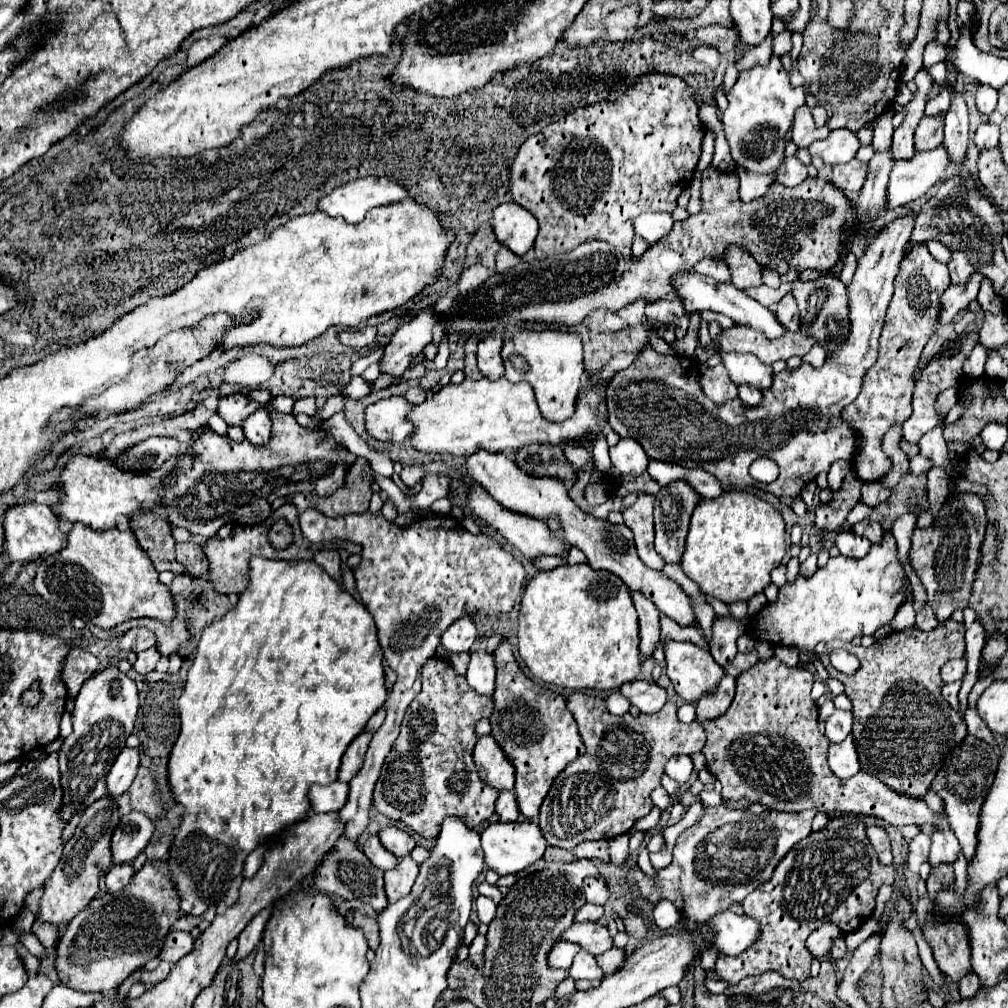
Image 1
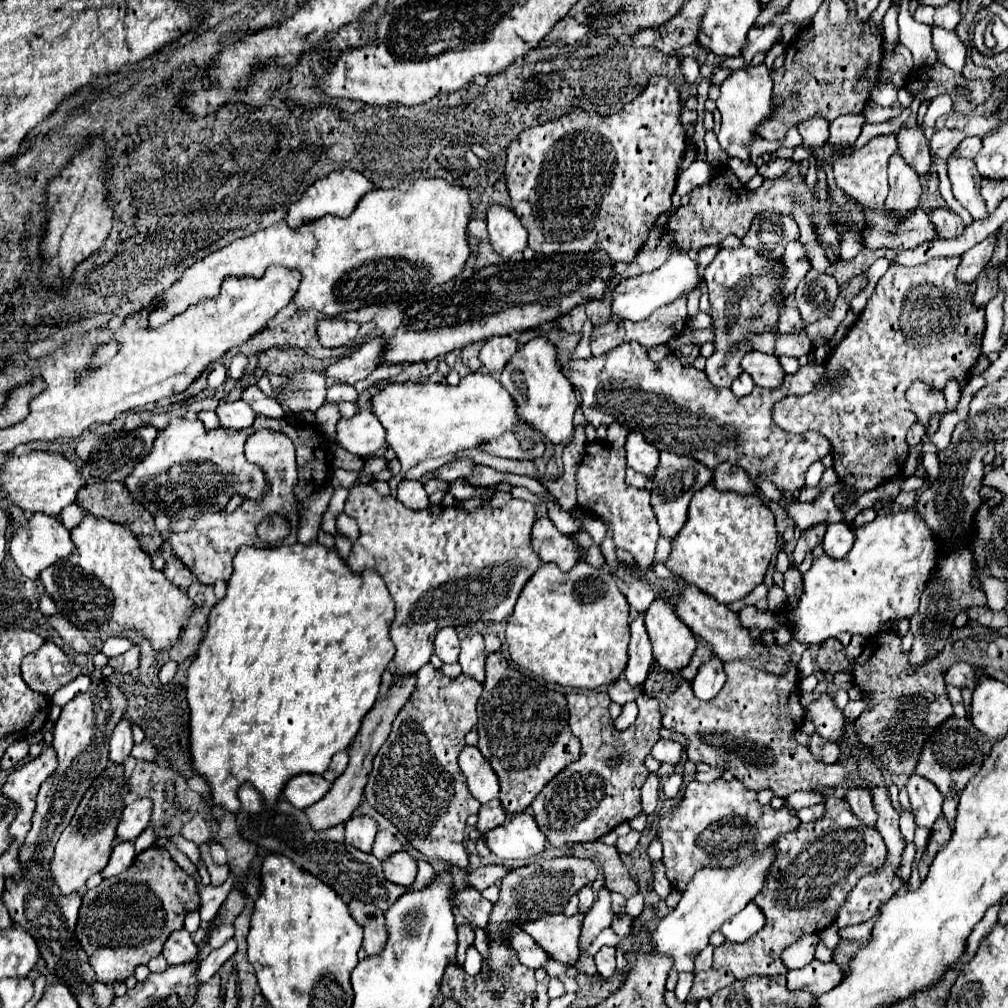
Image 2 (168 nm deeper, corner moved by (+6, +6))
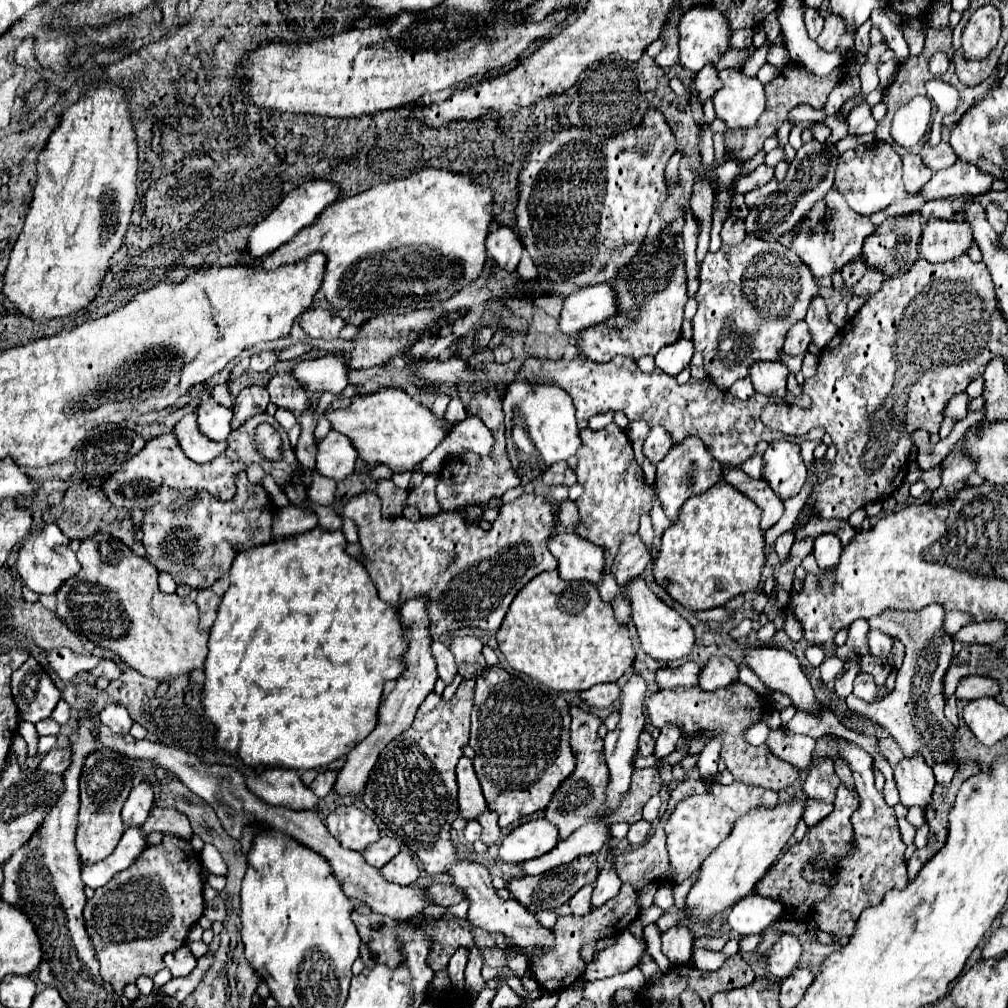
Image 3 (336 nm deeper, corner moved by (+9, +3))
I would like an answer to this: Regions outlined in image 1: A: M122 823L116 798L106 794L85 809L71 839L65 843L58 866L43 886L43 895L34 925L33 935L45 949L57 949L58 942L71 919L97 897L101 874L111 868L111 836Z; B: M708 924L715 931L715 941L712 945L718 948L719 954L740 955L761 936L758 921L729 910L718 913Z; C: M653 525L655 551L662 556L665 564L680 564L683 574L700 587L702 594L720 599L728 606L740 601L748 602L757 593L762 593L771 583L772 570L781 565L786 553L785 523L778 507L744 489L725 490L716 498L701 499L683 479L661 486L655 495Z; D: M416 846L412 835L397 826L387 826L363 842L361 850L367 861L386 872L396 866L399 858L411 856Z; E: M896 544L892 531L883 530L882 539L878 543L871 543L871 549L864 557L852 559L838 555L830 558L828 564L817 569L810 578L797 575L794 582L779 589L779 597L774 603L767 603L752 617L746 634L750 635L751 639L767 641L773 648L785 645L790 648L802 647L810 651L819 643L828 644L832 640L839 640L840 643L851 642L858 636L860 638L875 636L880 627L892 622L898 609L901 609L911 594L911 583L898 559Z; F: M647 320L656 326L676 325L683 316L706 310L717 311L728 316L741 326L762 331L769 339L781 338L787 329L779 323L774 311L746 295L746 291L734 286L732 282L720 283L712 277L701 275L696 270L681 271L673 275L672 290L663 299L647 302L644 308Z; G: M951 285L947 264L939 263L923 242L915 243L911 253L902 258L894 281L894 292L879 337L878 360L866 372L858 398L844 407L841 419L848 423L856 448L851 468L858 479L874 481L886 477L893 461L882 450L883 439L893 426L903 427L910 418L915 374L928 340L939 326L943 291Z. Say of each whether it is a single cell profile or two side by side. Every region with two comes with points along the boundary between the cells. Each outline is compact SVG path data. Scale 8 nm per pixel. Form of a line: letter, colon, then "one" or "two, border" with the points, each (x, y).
A: two, border (36, 918), (48, 921), (62, 932)
B: one
C: two, border (701, 499), (695, 505), (690, 515), (680, 563)
D: two, border (377, 835), (379, 841), (398, 858)
E: one
F: two, border (672, 288), (675, 298), (681, 304), (686, 314)
G: one

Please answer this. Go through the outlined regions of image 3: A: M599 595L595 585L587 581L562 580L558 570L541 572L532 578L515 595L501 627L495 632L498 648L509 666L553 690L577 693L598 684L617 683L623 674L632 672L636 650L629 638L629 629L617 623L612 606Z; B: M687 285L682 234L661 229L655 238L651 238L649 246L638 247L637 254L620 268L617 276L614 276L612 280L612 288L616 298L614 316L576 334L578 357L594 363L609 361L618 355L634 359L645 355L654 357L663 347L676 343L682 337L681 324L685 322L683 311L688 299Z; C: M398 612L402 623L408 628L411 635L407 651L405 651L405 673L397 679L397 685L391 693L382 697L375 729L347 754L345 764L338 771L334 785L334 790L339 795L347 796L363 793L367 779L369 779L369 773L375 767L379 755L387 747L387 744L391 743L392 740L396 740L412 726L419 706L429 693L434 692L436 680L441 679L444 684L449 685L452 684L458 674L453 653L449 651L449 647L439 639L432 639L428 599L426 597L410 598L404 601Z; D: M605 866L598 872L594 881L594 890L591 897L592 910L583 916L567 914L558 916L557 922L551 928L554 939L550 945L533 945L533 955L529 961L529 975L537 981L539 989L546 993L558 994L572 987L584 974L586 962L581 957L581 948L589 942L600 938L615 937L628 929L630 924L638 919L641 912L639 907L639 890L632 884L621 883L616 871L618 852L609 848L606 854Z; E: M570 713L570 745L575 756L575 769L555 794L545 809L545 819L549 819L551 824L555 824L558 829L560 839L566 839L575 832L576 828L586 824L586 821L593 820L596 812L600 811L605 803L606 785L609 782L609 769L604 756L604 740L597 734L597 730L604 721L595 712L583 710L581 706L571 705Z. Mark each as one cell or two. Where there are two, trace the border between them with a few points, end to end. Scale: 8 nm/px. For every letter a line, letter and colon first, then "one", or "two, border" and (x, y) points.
A: one
B: one
C: two, border (433, 640), (430, 649), (434, 657), (438, 678)
D: two, border (622, 883), (612, 898), (605, 901), (599, 907), (592, 908)
E: one

